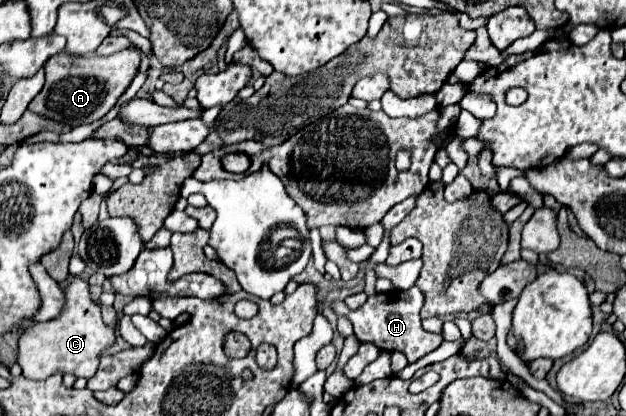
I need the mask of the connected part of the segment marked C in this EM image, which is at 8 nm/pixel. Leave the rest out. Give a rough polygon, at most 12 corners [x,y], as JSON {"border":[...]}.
{"border":[[73,278],[61,314],[19,336],[17,362],[31,380],[53,372],[91,378],[115,342]]}

